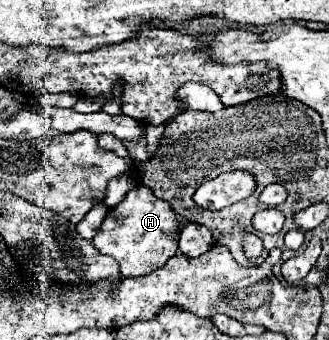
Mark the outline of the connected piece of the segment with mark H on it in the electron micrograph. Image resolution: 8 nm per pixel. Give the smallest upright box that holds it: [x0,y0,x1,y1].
[92,185,180,277]

